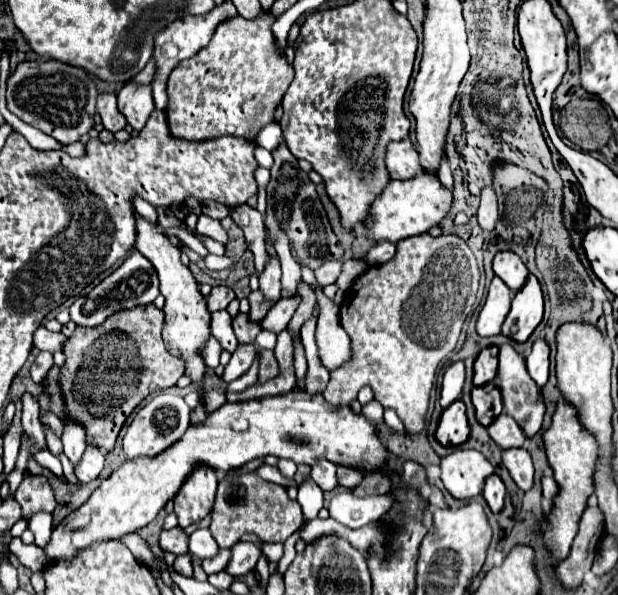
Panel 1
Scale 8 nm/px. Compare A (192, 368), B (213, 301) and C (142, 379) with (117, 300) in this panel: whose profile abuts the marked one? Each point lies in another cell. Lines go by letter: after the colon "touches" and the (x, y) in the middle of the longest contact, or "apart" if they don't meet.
A: touches (151, 265)
B: apart
C: touches (113, 314)

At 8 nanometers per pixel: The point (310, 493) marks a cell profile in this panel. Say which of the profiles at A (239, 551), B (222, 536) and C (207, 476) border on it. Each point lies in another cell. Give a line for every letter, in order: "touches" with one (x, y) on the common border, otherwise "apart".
A: apart
B: touches (301, 510)
C: apart

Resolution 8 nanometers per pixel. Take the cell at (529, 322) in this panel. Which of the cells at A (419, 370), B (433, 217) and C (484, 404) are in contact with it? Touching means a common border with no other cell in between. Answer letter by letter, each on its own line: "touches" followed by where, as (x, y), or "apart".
A: apart
B: apart
C: apart

